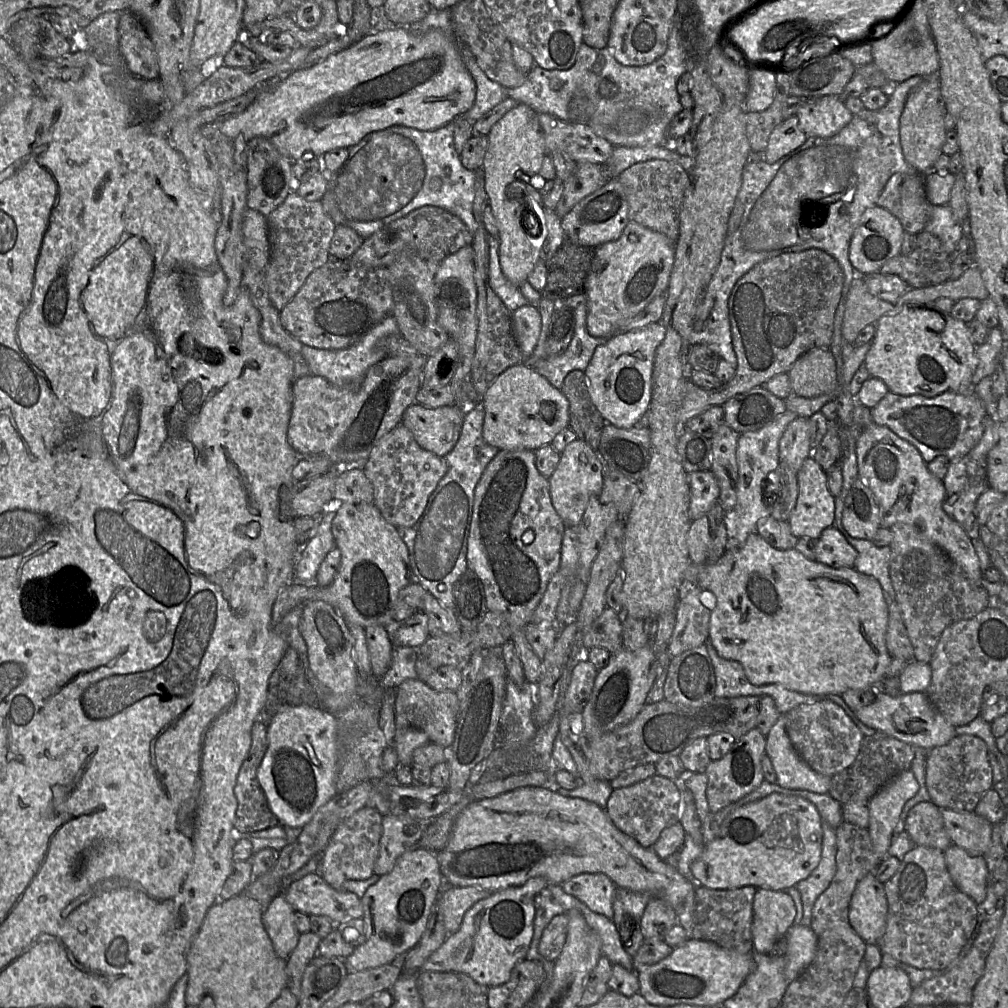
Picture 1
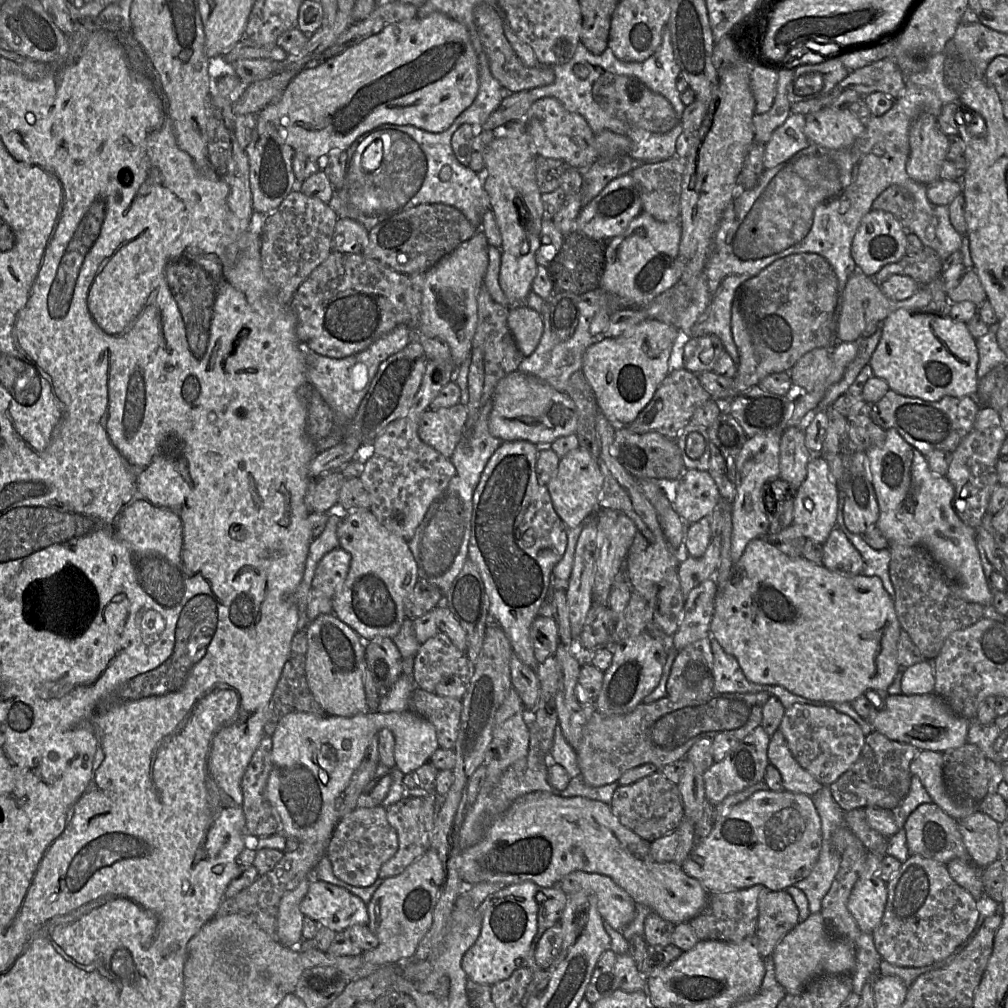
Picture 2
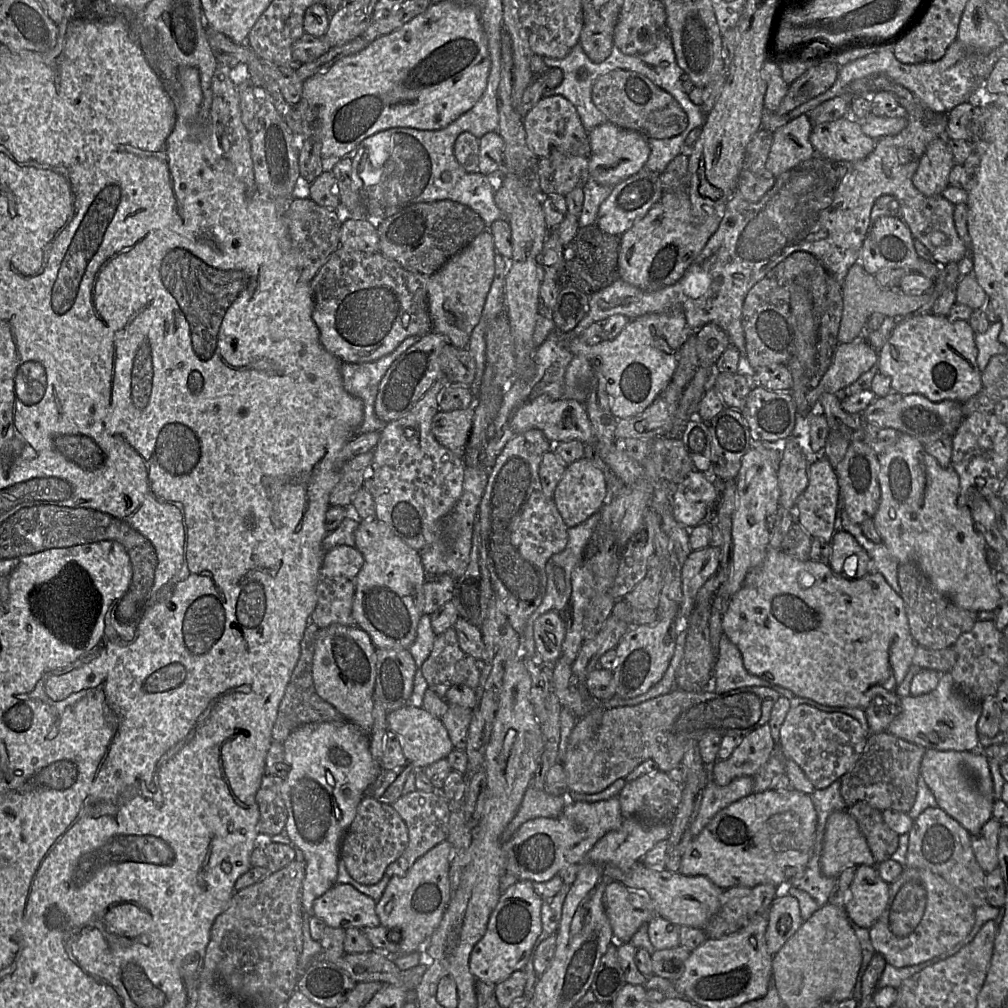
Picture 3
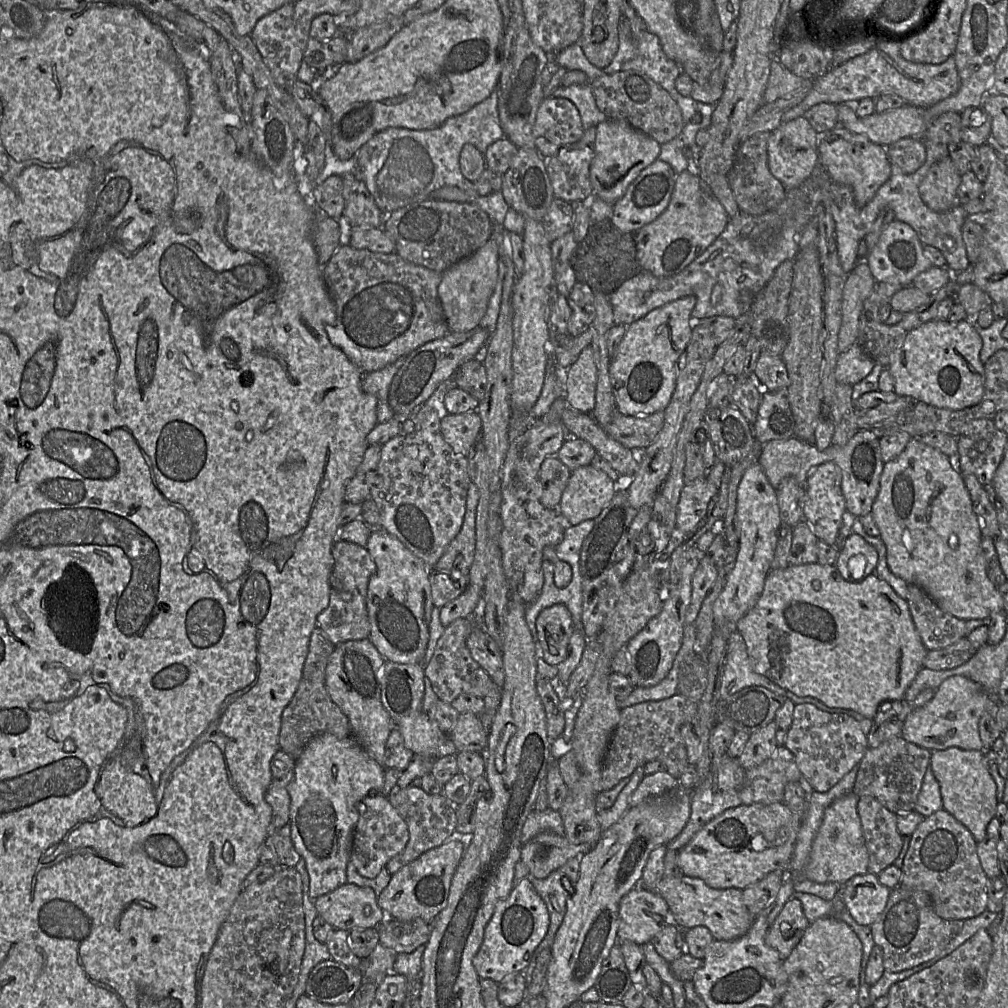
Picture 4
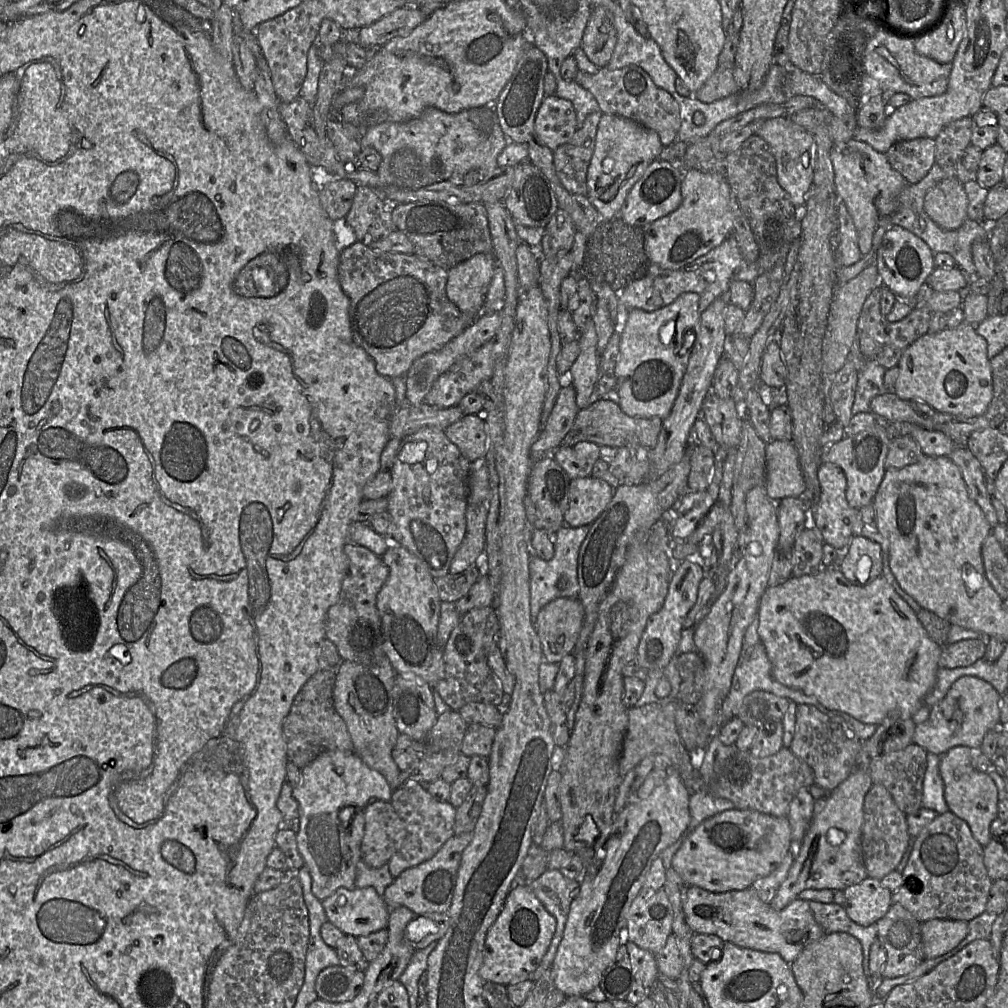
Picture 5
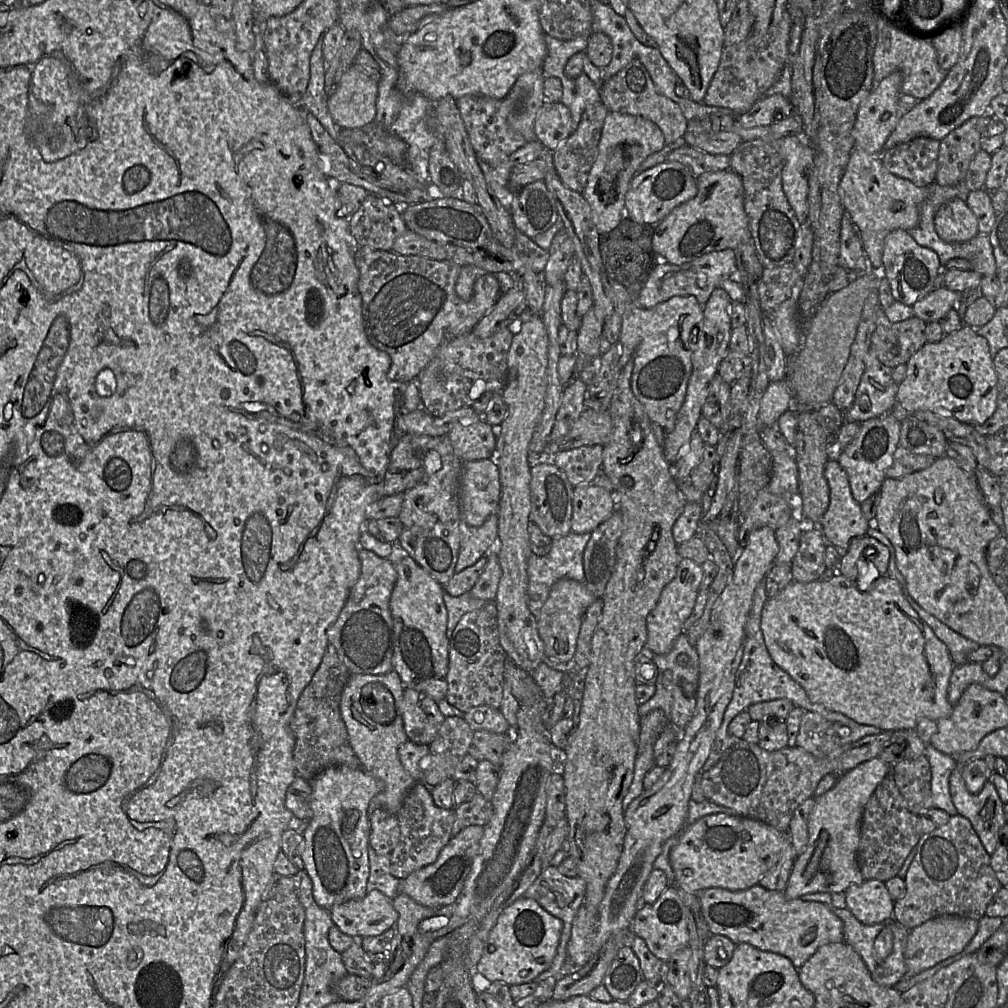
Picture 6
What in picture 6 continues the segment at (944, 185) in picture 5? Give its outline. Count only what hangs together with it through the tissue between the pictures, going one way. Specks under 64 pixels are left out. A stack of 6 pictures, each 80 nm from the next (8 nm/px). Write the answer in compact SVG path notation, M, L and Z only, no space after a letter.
M953 198L939 207L934 225L941 240L949 243L968 241L979 232L975 215L960 198Z

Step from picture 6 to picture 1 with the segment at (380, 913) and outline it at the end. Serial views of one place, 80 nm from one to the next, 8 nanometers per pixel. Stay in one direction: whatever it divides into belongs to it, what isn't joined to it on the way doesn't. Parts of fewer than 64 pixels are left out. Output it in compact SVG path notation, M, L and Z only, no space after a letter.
M316 873L292 881L282 894L295 911L326 916L335 926L363 917L361 899L356 894L335 890Z

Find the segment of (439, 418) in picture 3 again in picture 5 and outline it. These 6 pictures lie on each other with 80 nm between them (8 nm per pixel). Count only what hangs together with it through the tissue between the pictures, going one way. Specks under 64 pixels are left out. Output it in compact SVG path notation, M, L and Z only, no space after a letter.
M465 415L447 427L444 433L470 462L485 456L487 434L483 416Z

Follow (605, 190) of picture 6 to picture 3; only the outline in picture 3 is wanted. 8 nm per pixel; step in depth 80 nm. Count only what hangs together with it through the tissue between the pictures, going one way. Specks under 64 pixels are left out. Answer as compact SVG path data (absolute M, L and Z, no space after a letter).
M612 122L601 124L590 131L589 141L590 178L601 185L614 187L638 173L644 167L650 155L650 146L646 136L640 132L619 127Z

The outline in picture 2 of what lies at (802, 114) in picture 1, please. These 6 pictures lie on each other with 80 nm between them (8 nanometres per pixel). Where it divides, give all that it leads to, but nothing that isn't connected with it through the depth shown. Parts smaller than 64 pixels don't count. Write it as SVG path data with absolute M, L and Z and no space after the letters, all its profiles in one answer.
M826 106L805 115L804 133L810 142L833 150L851 146L865 131L865 123L849 109Z

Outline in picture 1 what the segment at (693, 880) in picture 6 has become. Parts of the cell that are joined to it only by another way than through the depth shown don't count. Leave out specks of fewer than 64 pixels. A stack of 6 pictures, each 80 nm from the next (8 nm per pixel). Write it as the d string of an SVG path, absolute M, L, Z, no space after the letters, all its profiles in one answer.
M771 793L731 812L715 839L704 845L702 854L691 864L691 872L696 885L711 889L754 886L785 891L810 876L821 860L822 849L823 827L817 807L800 796Z

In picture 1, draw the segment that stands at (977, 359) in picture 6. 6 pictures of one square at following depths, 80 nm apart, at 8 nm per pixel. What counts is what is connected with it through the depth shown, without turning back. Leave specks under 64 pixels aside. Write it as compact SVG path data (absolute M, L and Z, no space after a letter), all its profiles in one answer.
M906 302L898 311L888 311L871 324L875 325L875 333L864 365L870 376L881 379L889 391L900 395L935 397L946 391L975 386L972 376L977 365L976 346L964 321L937 311L932 302Z

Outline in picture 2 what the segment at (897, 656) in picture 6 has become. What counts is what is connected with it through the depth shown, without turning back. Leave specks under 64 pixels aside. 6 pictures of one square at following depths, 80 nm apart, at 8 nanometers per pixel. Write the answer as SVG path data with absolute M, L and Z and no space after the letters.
M765 538L751 540L741 558L733 564L731 574L720 586L715 597L714 614L709 634L721 645L723 650L734 656L745 677L763 685L779 685L798 696L814 701L849 703L870 689L887 690L900 670L897 660L897 643L901 632L894 600L885 590L882 580L877 576L846 575L829 570L824 565L815 564L804 557L791 557L770 544Z

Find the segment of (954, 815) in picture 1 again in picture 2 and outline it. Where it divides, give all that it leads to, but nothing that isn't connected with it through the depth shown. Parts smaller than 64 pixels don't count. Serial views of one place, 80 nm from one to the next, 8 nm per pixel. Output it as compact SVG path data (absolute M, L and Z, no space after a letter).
M980 811L956 821L972 863L985 869L999 859L1000 824L998 822Z

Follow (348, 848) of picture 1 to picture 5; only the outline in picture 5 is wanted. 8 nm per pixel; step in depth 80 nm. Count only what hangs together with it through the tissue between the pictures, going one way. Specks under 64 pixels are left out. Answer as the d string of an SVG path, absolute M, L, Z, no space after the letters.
M370 798L368 803L361 860L370 868L380 868L401 848L407 830L390 802Z

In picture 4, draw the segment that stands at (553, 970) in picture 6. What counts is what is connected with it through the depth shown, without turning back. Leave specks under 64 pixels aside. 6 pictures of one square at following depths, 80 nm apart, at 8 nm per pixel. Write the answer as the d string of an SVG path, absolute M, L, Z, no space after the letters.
M559 869L554 870L544 879L531 876L529 876L529 879L547 907L550 922L547 934L535 950L530 964L524 971L527 985L531 983L532 974L536 966L536 959L540 952L546 948L552 948L556 933L565 916L567 899L575 891L569 878L563 876Z

